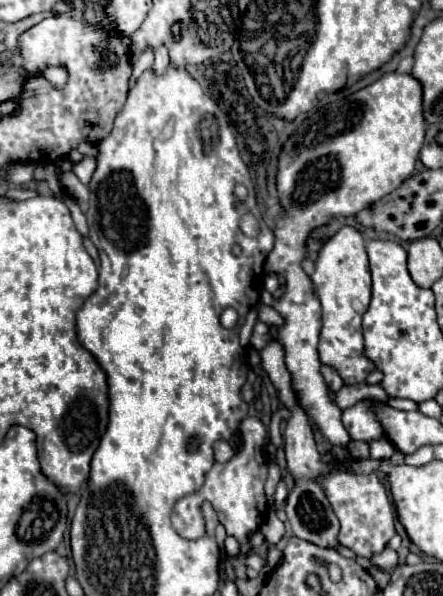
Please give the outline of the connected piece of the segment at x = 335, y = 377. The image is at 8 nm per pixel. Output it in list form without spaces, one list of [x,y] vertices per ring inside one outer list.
[[[323,365],[323,367],[321,367],[321,373],[323,373],[323,377],[325,377],[327,385],[329,385],[333,391],[337,391],[337,389],[341,389],[341,387],[343,387],[343,379],[339,377],[339,373],[337,373],[333,367]]]

